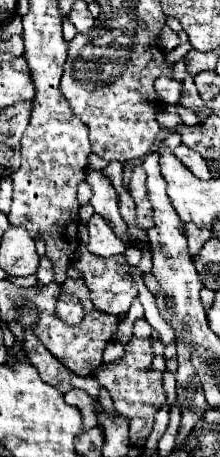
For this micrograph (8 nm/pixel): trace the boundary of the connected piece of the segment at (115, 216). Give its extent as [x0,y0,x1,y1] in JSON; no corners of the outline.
[85,170,131,246]

